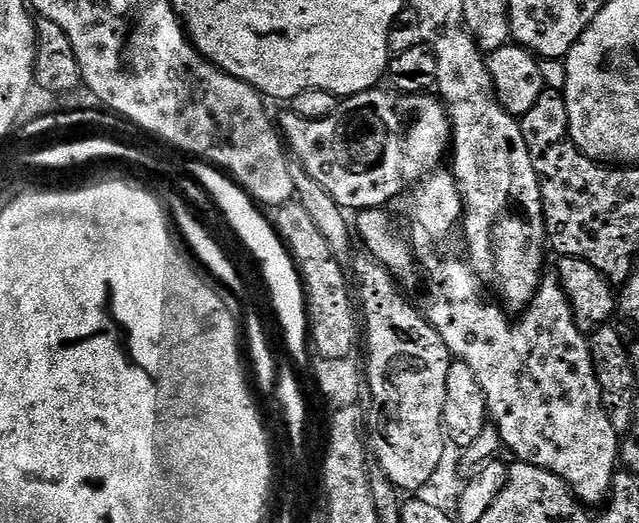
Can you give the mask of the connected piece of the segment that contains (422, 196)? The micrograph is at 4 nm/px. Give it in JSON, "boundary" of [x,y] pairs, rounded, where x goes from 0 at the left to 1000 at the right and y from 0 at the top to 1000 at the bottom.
{"boundary":[[[684,327],[665,338],[643,363],[643,377],[642,467],[656,512],[670,520],[670,616],[682,627],[685,641],[692,641],[709,685],[729,694],[729,702],[748,717],[748,732],[754,732],[761,755],[768,811],[782,826],[787,857],[797,859],[803,876],[873,908],[909,962],[922,969],[944,967],[956,945],[958,916],[967,902],[972,837],[961,816],[955,816],[955,801],[948,801],[920,644],[901,621],[901,597],[895,593],[883,547],[869,528],[853,528],[826,589],[812,600],[814,614],[795,621],[797,600],[775,574],[757,570],[761,547],[750,522],[723,484],[720,493],[718,480],[707,470],[707,451],[712,446],[715,451],[726,413],[726,390],[707,331]]]}

